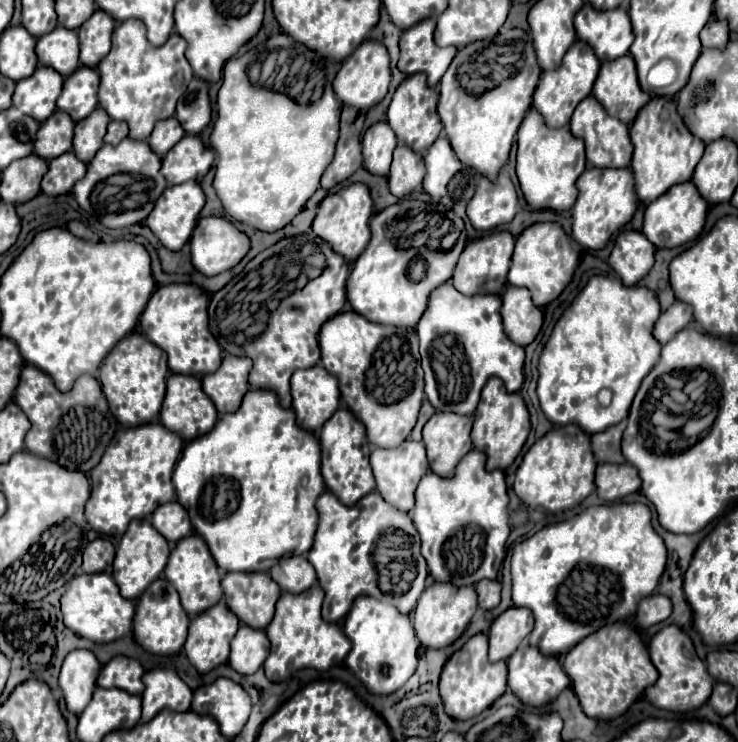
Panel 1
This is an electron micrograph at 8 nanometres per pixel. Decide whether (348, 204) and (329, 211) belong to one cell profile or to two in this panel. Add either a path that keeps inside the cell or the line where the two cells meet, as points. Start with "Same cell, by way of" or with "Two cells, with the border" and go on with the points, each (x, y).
Same cell, by way of (344, 213), (336, 200)

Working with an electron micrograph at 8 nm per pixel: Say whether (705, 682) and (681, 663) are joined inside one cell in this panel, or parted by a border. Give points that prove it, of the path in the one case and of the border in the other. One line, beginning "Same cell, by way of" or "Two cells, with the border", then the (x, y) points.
Same cell, by way of (697, 666)

